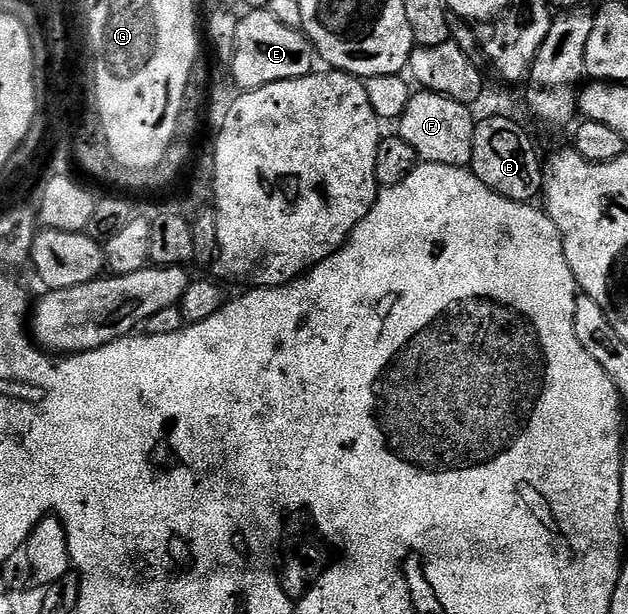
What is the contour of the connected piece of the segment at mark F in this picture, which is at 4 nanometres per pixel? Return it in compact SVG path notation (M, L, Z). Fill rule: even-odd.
M420 90L412 94L409 105L405 105L405 113L397 121L397 133L409 141L409 145L413 145L422 162L470 168L477 122L476 116L471 116L471 111L468 104L458 103L432 91Z

